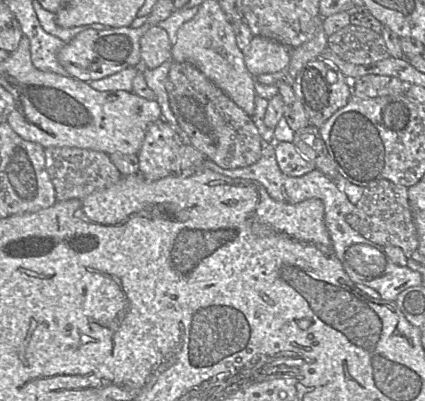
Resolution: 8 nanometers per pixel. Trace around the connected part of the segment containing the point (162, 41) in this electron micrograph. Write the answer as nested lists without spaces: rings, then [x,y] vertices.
[[[154,25],[140,39],[142,65],[155,69],[164,62],[172,60],[172,42],[163,28]]]

